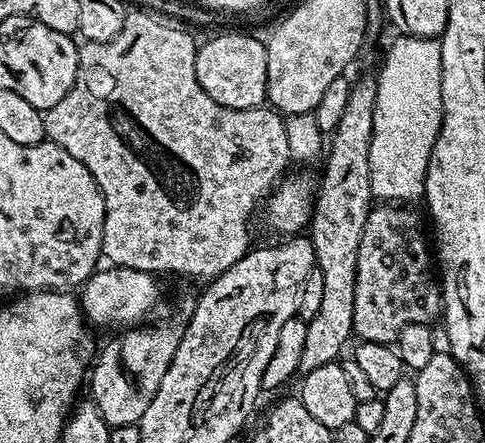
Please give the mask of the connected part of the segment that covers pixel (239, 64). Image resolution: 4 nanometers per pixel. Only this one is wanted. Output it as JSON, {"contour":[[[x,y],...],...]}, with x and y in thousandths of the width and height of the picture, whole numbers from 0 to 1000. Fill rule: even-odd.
{"contour":[[[464,72],[458,81],[439,81],[425,99],[406,111],[402,131],[402,167],[410,176],[410,194],[427,203],[433,221],[443,221],[452,239],[476,239],[476,248],[509,248],[534,244],[548,233],[551,212],[551,113],[544,88],[528,90],[505,72]]]}

